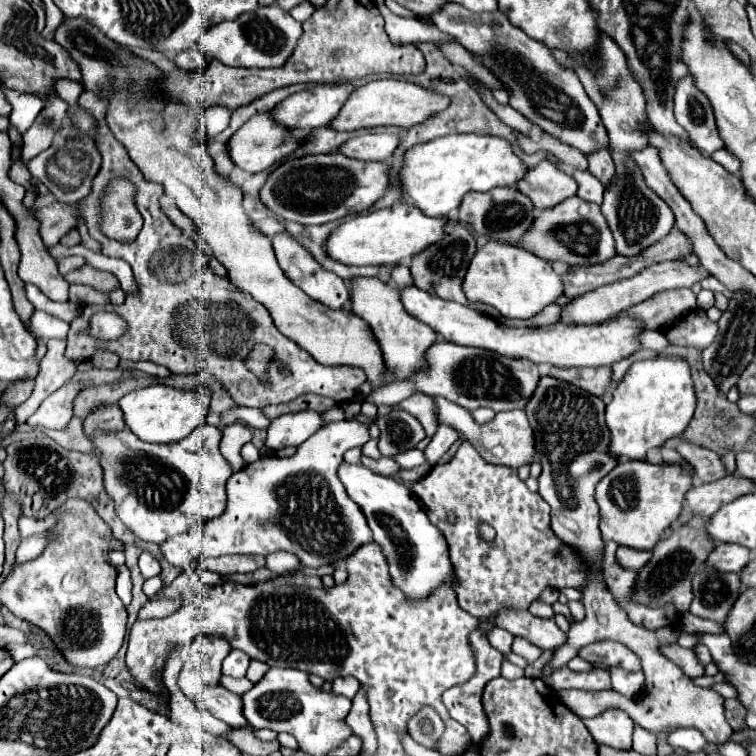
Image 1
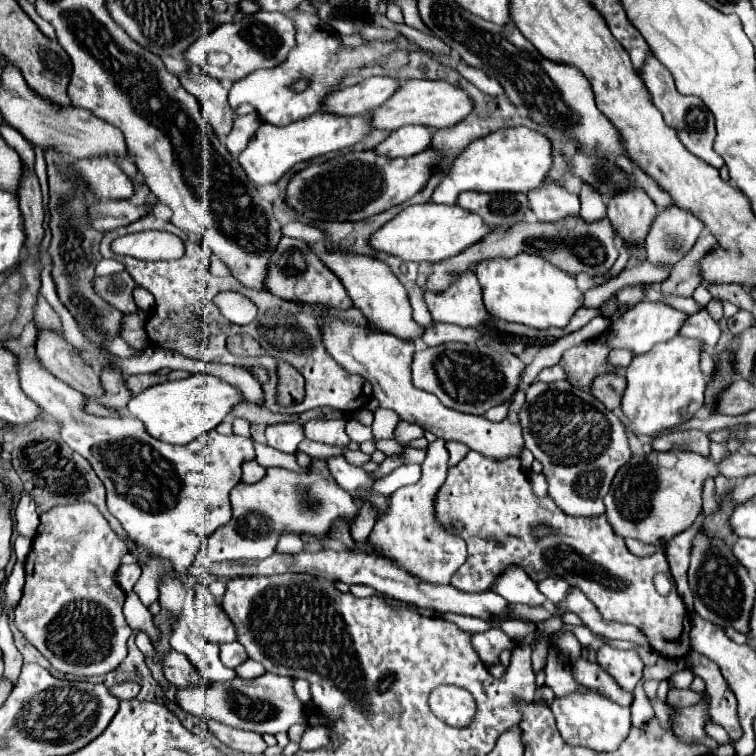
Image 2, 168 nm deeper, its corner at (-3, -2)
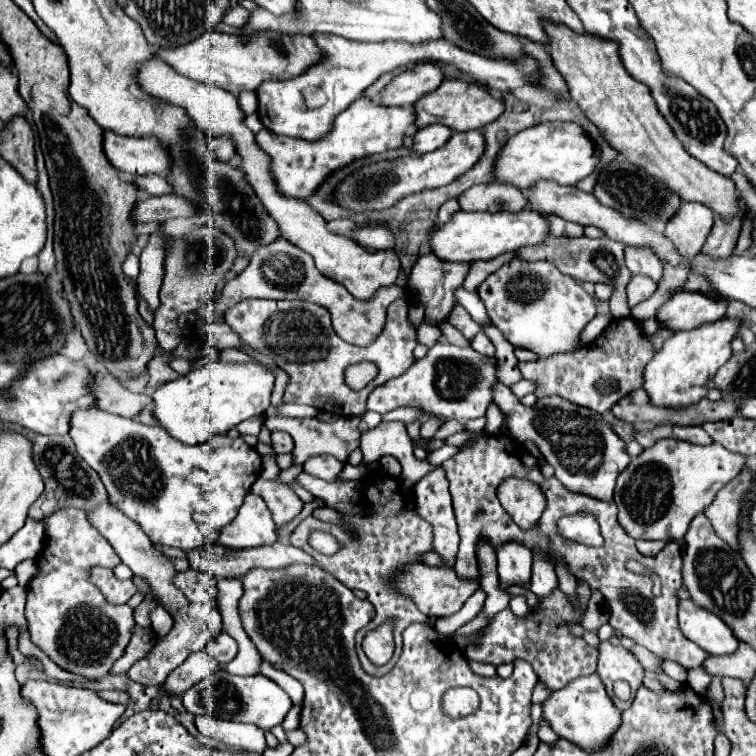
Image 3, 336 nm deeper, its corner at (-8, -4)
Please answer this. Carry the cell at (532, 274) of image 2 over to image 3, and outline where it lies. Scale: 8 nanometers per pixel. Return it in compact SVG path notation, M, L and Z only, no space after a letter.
M510 260L492 272L478 288L492 324L518 348L528 348L538 356L572 352L578 348L580 330L596 316L596 302L582 284L562 274L552 262Z

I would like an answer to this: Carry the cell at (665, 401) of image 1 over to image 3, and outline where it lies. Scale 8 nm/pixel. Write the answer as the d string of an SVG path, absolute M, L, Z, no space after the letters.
M722 318L718 322L702 324L694 330L674 332L664 346L654 354L654 358L644 368L644 390L650 396L654 406L674 408L680 410L684 406L694 406L702 398L706 398L710 380L714 378L716 370L732 356L730 340L738 334L738 320Z

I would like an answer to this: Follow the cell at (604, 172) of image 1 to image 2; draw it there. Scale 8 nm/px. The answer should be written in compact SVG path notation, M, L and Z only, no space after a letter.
M631 188L631 192L623 192L621 196L611 196L611 200L607 200L607 218L617 234L617 240L635 248L631 256L637 262L645 262L647 258L645 236L655 216L655 202L639 188Z

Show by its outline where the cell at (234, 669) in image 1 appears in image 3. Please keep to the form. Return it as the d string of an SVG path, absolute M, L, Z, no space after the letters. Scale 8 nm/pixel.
M220 632L216 638L212 638L206 648L210 650L210 654L212 654L222 666L226 666L226 664L228 664L232 658L236 658L236 654L238 654L238 644L236 644L236 640L234 640L230 634L226 634L226 632Z

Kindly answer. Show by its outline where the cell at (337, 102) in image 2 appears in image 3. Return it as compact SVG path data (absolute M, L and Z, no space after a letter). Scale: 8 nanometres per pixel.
M420 62L412 70L404 70L380 90L380 104L384 106L412 106L420 96L436 90L442 82L438 64Z

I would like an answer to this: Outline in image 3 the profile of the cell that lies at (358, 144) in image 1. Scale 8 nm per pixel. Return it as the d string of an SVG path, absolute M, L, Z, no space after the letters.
M430 124L426 128L420 128L414 134L414 146L410 148L414 154L426 154L432 152L440 146L444 146L448 142L448 138L452 136L452 130L442 126L442 124Z

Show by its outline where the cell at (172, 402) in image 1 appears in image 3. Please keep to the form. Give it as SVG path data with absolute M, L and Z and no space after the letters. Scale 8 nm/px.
M208 362L202 368L190 370L186 376L162 384L154 394L156 422L182 444L202 444L214 434L226 434L238 422L262 416L270 404L274 376L258 364L222 364Z

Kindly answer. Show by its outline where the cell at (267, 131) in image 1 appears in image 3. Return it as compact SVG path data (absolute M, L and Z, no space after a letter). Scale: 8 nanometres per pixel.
M358 98L356 102L352 102L352 106L348 106L348 110L336 116L332 130L316 142L308 142L304 138L278 136L262 128L256 134L256 144L260 144L260 150L264 150L270 156L272 178L276 182L276 188L280 188L280 194L302 200L308 198L332 170L346 166L356 158L394 150L402 144L402 138L406 134L414 136L416 130L418 128L414 126L412 108L398 108L398 106L386 108L374 104L368 98Z

